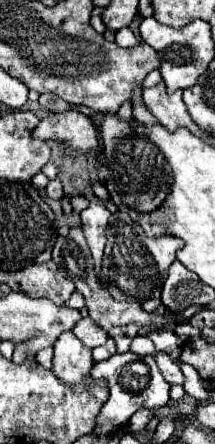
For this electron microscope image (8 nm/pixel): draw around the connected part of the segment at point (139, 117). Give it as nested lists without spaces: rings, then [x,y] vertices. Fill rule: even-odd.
[[[134,93],[134,119],[138,123],[150,123],[150,125],[158,125],[158,121],[154,119],[154,115],[142,105],[140,93]]]

